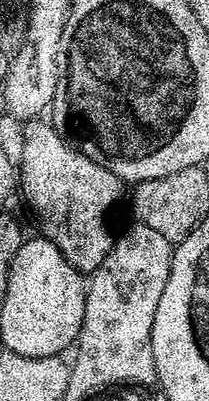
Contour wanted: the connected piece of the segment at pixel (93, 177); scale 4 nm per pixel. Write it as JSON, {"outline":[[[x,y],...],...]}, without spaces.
{"outline":[[[39,121],[23,128],[24,144],[18,155],[18,187],[28,198],[36,219],[40,222],[43,238],[48,239],[66,257],[66,261],[81,273],[91,273],[102,265],[110,253],[114,230],[108,218],[120,199],[122,180],[110,169],[98,165],[83,155],[59,135],[55,126]]]}

